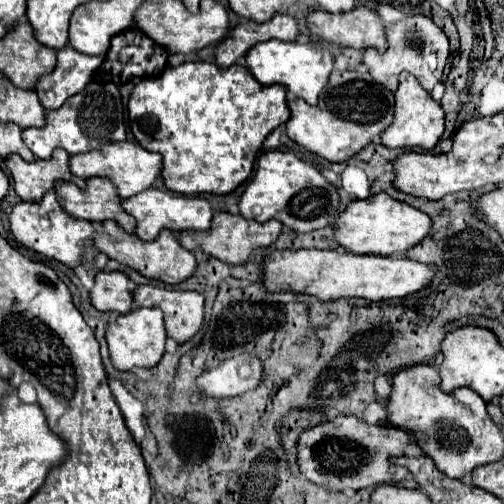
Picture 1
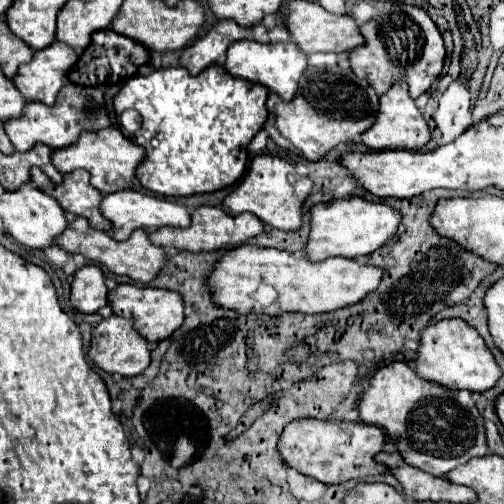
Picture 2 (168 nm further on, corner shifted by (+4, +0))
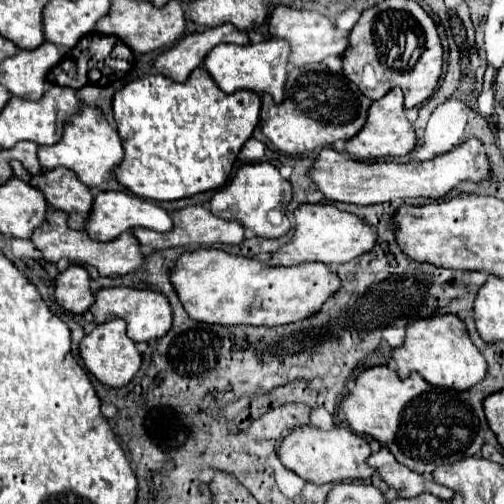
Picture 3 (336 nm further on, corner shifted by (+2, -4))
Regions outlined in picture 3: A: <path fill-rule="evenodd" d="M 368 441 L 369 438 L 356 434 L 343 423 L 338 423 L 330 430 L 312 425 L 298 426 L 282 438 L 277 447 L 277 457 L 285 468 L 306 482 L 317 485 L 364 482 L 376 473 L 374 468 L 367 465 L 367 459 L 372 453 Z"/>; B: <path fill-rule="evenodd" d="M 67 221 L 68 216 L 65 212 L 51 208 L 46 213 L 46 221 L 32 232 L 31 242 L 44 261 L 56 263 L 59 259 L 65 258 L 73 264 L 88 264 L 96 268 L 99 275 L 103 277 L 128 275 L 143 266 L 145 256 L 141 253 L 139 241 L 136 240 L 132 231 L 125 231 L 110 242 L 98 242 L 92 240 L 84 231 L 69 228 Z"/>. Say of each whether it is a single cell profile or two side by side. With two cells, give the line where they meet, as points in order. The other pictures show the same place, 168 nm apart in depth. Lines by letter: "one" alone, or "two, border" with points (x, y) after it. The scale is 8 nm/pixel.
A: one
B: one

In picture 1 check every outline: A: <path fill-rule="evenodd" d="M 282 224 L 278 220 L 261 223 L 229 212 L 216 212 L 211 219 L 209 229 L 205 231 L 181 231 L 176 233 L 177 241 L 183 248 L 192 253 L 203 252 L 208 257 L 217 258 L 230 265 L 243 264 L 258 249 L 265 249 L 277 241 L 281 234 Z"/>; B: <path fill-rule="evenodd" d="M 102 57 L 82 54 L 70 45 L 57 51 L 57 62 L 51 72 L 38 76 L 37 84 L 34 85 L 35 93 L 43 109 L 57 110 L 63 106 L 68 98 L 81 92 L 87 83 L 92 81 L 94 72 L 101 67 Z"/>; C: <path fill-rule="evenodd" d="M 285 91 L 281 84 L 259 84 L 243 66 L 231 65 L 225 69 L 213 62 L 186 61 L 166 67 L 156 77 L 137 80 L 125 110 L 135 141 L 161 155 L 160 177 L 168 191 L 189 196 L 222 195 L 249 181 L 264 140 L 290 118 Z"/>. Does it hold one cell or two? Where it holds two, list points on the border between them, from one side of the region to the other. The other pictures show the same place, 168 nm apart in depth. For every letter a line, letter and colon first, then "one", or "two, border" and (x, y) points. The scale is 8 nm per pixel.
A: one
B: one
C: one

